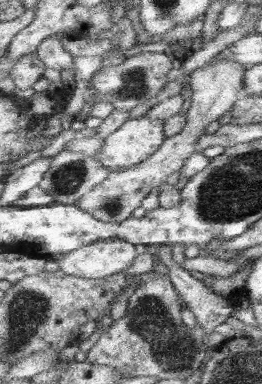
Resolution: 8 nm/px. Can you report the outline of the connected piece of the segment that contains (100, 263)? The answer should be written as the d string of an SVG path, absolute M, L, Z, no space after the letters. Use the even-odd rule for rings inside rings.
M112 239L82 247L56 262L68 275L104 279L126 271L138 257L136 245Z

